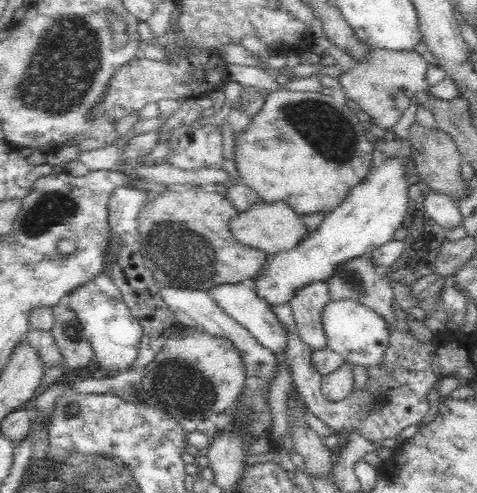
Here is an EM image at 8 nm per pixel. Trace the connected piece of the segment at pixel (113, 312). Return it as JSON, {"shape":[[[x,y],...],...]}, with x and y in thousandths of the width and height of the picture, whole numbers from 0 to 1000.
{"shape":[[[191,576],[168,578],[140,598],[143,627],[151,627],[168,651],[176,682],[197,708],[197,730],[210,746],[231,759],[268,753],[270,742],[291,720],[291,698],[300,686],[300,661],[275,637],[256,609],[231,602],[222,594],[191,584]]]}

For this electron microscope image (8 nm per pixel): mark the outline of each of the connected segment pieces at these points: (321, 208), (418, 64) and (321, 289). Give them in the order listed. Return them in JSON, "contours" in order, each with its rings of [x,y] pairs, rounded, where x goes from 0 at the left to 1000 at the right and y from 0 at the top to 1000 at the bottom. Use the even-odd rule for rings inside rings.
{"contours":[[[[587,181],[579,187],[566,187],[558,197],[549,221],[530,235],[524,252],[509,260],[495,276],[491,276],[491,308],[493,308],[493,337],[501,351],[501,365],[507,375],[528,381],[547,408],[562,414],[570,410],[593,408],[600,416],[608,418],[625,436],[662,434],[662,430],[696,430],[704,426],[713,414],[725,406],[725,398],[734,394],[738,379],[751,377],[782,339],[780,308],[784,308],[784,294],[771,284],[767,264],[744,227],[730,219],[717,207],[709,207],[694,193],[683,193],[673,187],[646,187],[646,185],[612,185]]],[[[778,95],[765,120],[738,130],[732,144],[709,156],[725,199],[751,209],[792,258],[816,266],[876,189],[899,189],[901,174],[891,160],[897,132],[889,116],[868,101]]],[[[675,570],[648,572],[633,578],[610,606],[606,621],[614,631],[629,688],[642,692],[654,710],[686,704],[675,659],[675,633],[694,611],[686,576]]]]}

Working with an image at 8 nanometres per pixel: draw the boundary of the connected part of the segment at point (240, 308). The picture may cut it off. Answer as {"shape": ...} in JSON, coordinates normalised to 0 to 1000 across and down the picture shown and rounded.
{"shape":[[[516,572],[455,576],[436,594],[465,631],[512,661],[545,698],[553,700],[553,706],[568,710],[574,718],[597,714],[602,677],[595,659],[583,651],[583,639],[570,633],[566,619],[551,604],[541,602],[532,586],[524,586]]]}

